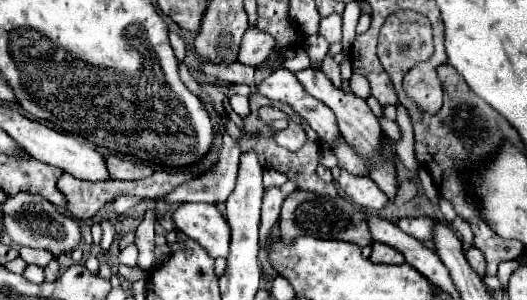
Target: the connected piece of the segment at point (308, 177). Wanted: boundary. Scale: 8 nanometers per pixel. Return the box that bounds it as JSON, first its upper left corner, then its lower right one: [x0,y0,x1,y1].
[238,94,338,196]

